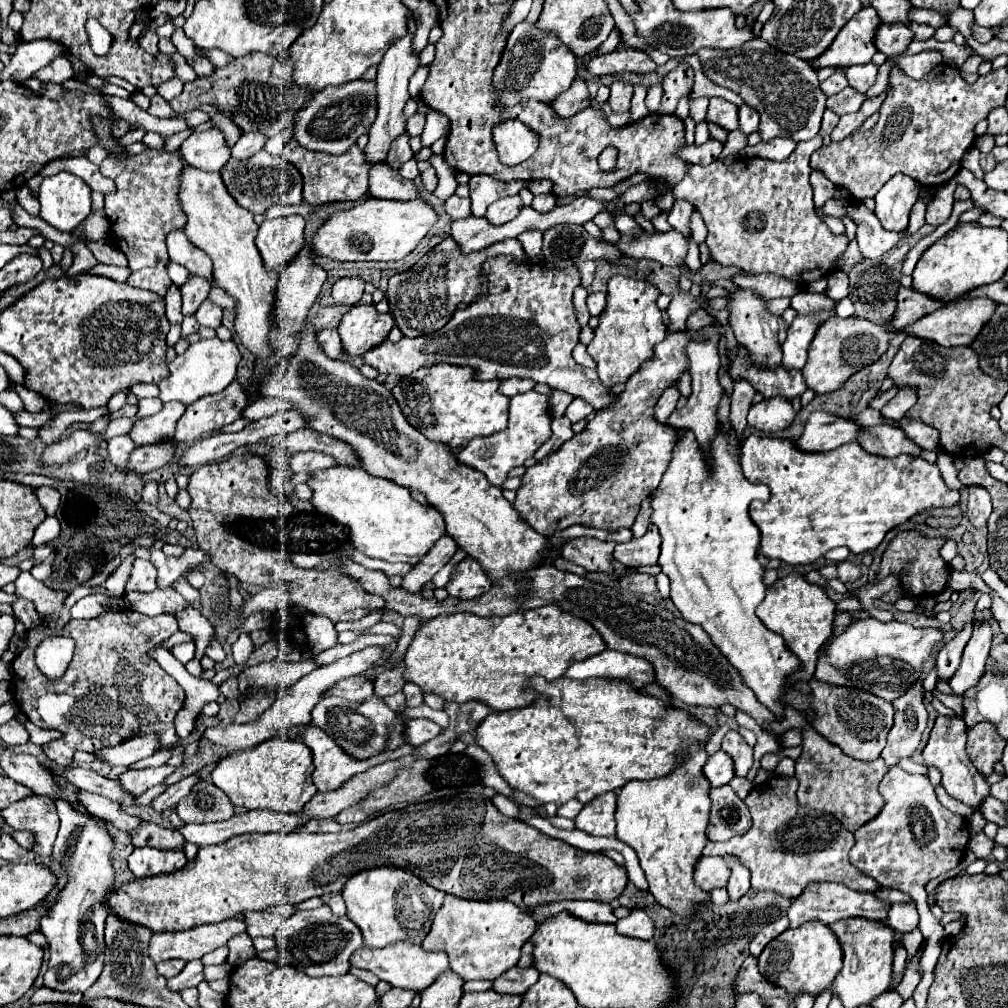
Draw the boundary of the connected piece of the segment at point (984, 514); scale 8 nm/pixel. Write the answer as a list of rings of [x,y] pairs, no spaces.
[[[968,485],[968,519],[976,527],[984,527],[986,519],[990,517],[992,503],[990,495],[984,487],[980,485]]]

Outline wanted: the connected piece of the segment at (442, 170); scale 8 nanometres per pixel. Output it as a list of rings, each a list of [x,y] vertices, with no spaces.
[[[432,155],[432,157],[434,157],[434,159],[430,159],[430,163],[432,163],[432,167],[436,169],[438,179],[440,179],[440,183],[438,183],[436,191],[434,191],[434,195],[436,195],[438,199],[442,199],[442,201],[444,201],[448,195],[454,195],[454,191],[456,191],[458,183],[456,183],[454,171],[446,165],[444,157],[442,157],[442,155]]]

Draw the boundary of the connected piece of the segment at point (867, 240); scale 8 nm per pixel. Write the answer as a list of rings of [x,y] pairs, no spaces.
[[[848,203],[846,215],[856,223],[856,239],[864,259],[876,259],[898,245],[900,233],[888,233],[864,203]]]

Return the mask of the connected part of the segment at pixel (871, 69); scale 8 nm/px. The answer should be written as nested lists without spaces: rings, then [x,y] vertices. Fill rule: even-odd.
[[[874,63],[852,65],[846,69],[846,79],[848,79],[850,87],[854,87],[860,93],[866,93],[876,81],[876,71],[878,71],[878,67]]]

